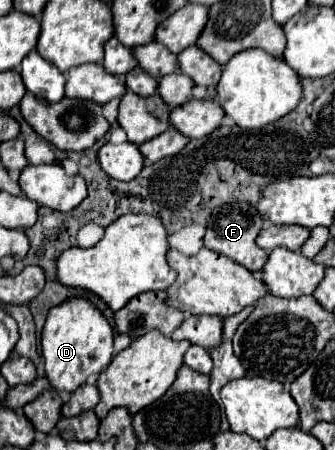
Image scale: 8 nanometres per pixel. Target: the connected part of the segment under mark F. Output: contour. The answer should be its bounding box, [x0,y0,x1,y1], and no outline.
[204,204,268,272]

